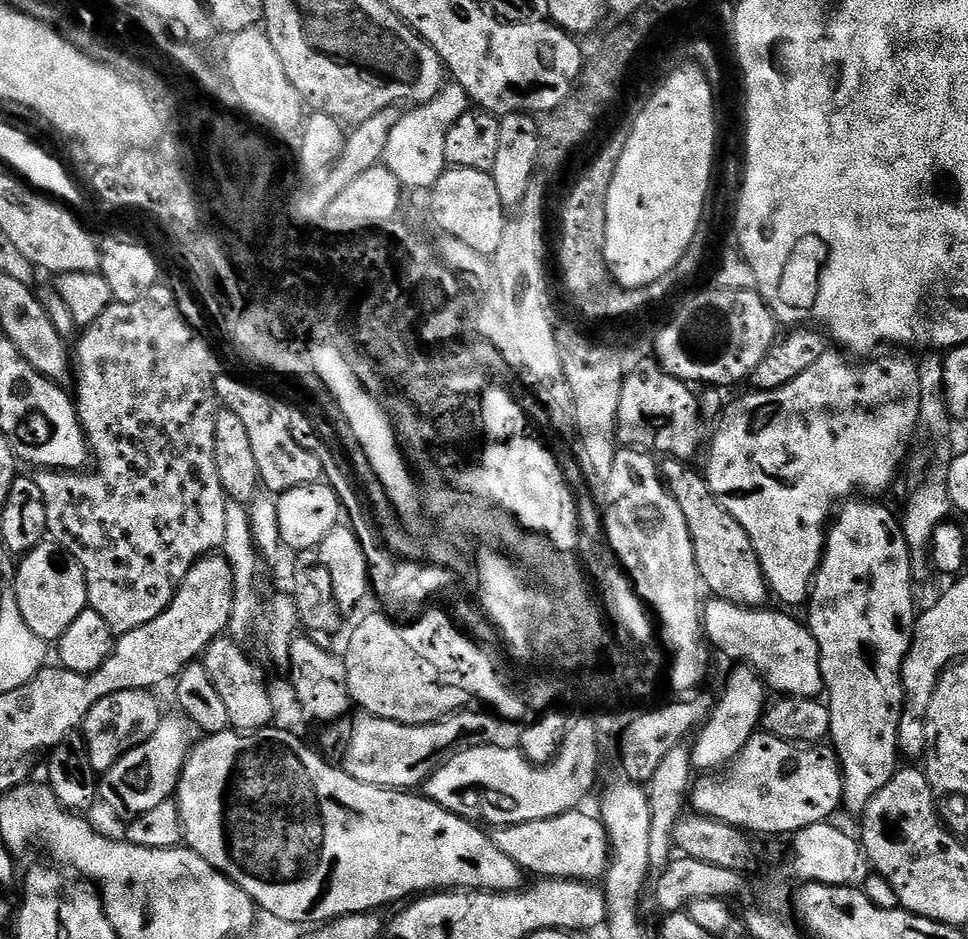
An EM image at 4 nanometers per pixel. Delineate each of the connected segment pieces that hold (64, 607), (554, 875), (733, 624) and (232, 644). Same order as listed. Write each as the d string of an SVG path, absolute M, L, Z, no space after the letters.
M55 542L39 544L34 550L23 553L24 560L14 568L14 591L18 610L26 618L26 626L46 642L59 642L62 634L70 630L70 622L88 607L88 591L82 566L62 545Z
M573 810L563 812L554 818L542 818L534 822L522 822L521 824L506 824L497 827L491 833L494 846L510 858L525 873L533 872L533 877L547 878L550 880L586 880L596 882L603 877L608 871L610 863L610 849L608 846L608 835L604 829L603 822L600 821L599 815L592 816L585 810Z
M709 599L702 608L702 632L707 643L712 644L720 652L725 652L732 662L747 662L756 675L780 696L819 697L824 692L824 679L820 665L820 651L814 634L808 629L807 623L795 620L784 612L771 612L771 607L743 608L729 600Z
M225 634L214 642L204 652L202 663L210 674L210 682L218 686L218 694L226 706L228 723L233 729L241 732L256 732L260 728L269 727L272 720L272 696L264 685L264 674L255 662L244 653L245 646L239 639Z

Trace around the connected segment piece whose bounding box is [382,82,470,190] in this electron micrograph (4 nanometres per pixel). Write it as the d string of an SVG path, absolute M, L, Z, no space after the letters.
M445 83L442 91L430 98L430 102L409 107L401 115L394 130L390 130L390 138L386 138L383 167L387 168L388 173L405 189L432 189L446 167L446 134L450 134L450 126L454 126L454 122L458 122L458 118L462 118L462 114L469 110L470 101L466 90L462 90L458 83Z

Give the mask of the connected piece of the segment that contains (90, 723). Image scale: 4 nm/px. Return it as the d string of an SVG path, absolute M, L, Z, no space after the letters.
M122 690L122 694L102 698L102 702L90 710L82 725L82 735L90 754L90 766L94 766L96 773L109 772L124 755L146 742L150 734L158 730L162 711L159 702L152 696L155 695L148 690Z

